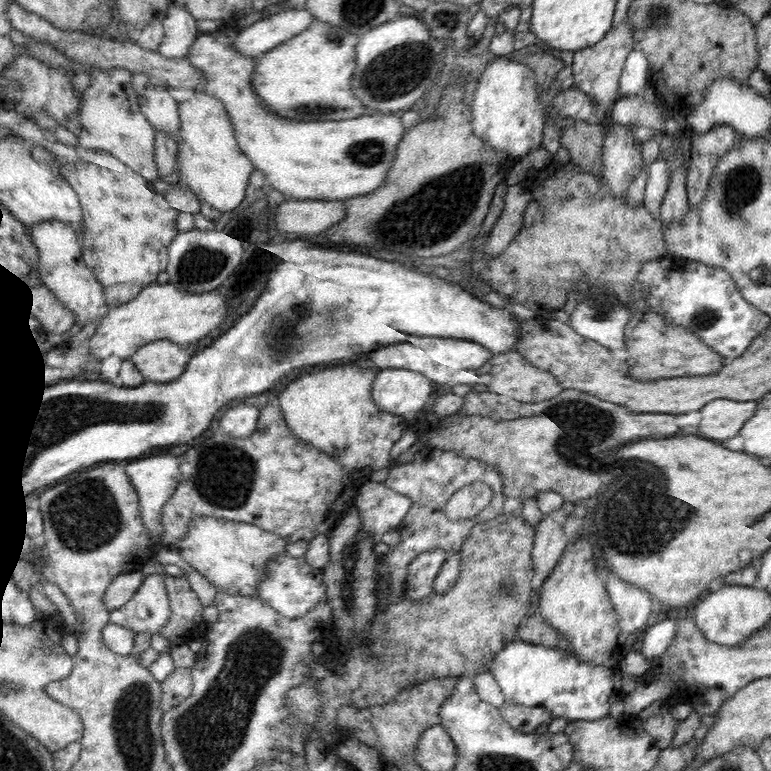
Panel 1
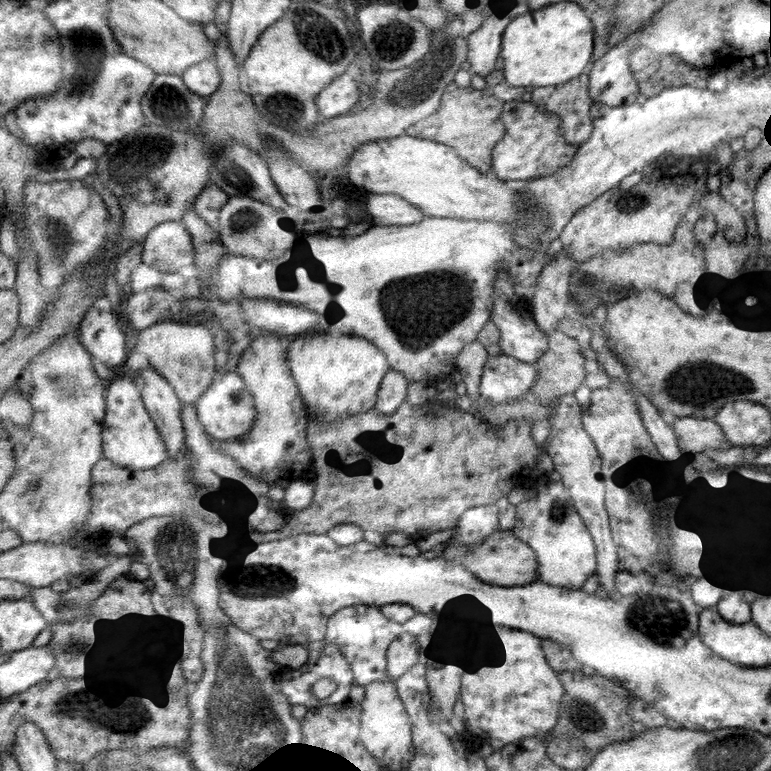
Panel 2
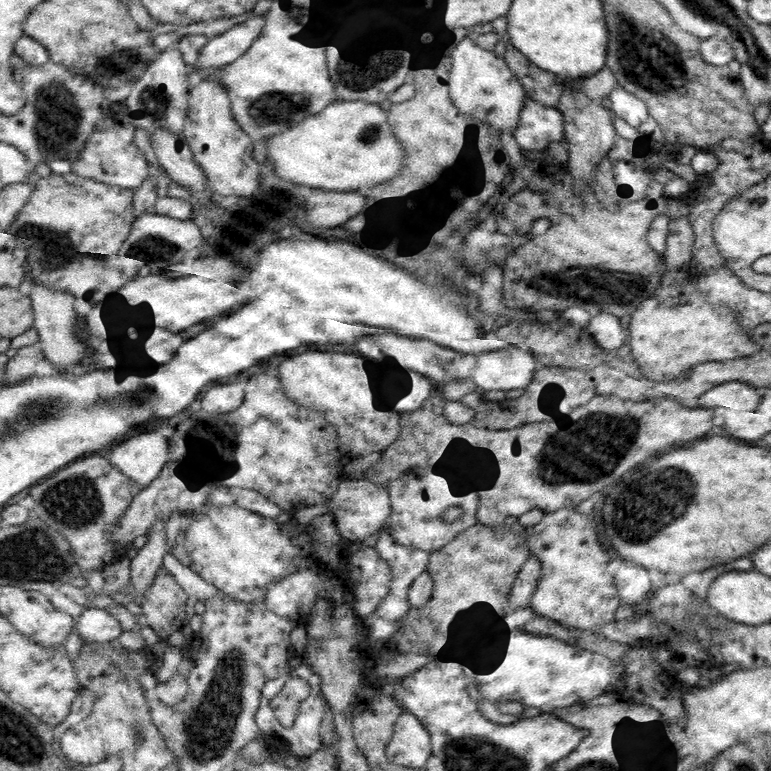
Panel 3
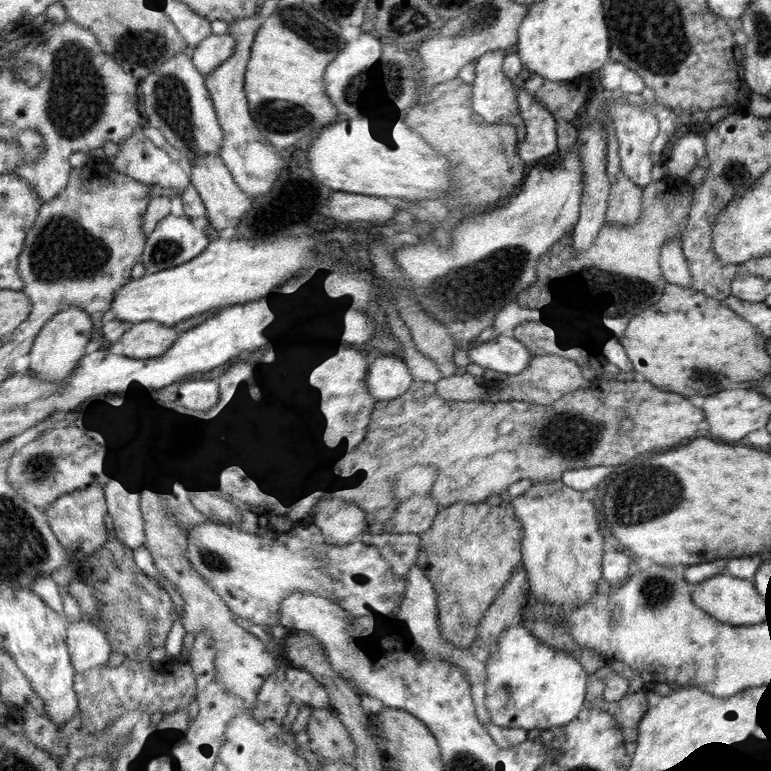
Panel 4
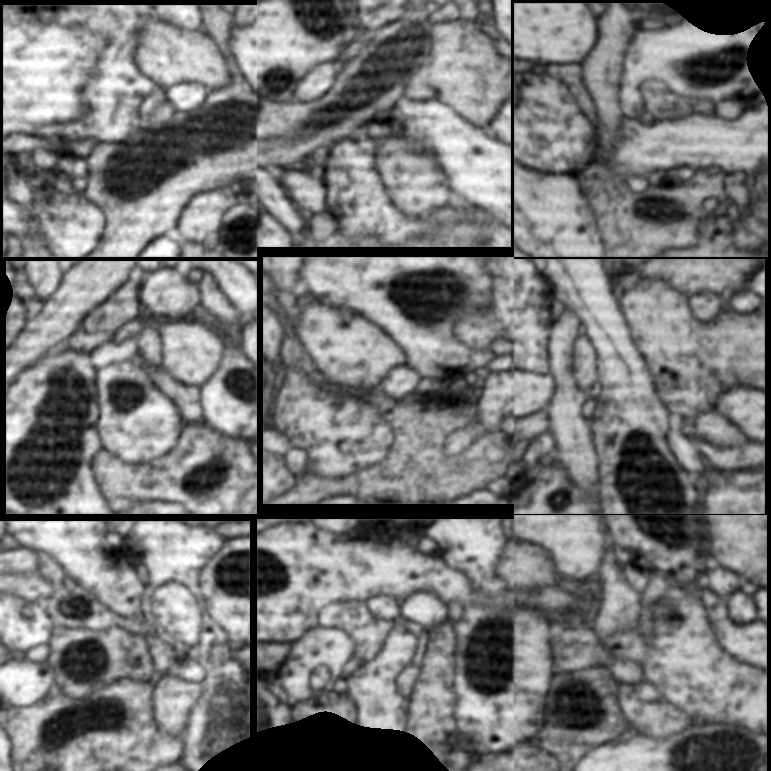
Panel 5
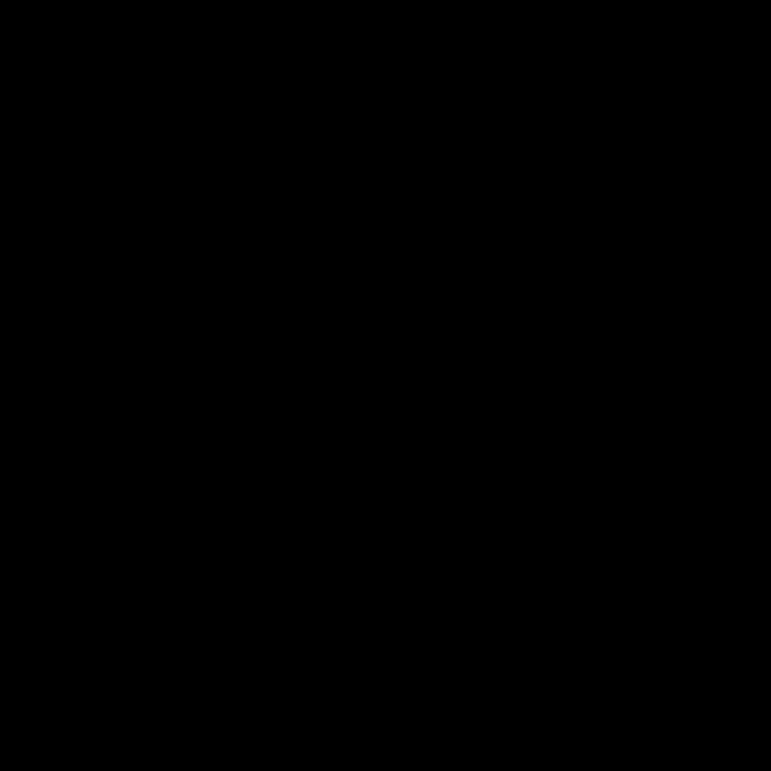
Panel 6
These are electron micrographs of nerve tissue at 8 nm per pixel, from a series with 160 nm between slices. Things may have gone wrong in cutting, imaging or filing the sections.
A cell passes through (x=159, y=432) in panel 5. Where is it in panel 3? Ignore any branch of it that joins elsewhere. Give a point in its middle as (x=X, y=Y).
(x=142, y=457)

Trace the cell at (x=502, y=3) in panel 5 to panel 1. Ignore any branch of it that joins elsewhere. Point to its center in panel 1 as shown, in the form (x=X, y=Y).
(x=576, y=7)

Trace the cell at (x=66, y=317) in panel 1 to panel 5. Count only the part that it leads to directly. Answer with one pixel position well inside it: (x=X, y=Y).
(x=15, y=321)

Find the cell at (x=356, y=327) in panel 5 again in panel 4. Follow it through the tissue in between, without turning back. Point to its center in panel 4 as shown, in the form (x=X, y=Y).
(x=329, y=384)

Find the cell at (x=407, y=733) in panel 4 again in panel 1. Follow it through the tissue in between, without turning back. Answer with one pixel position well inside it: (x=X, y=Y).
(x=437, y=756)

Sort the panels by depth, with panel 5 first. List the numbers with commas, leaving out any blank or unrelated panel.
5, 2, 4, 3, 1

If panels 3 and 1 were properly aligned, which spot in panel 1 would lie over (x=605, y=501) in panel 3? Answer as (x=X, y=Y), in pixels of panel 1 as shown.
(x=613, y=501)

